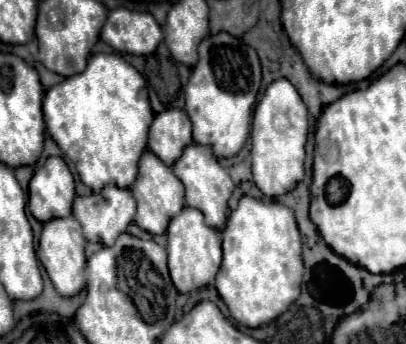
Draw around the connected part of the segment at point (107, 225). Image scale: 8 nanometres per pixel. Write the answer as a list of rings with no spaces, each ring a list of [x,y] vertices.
[[[106,186],[96,194],[90,196],[76,196],[74,198],[74,218],[82,226],[82,234],[88,242],[100,242],[104,246],[112,246],[118,234],[122,234],[128,224],[134,220],[136,214],[136,200],[130,190],[120,190],[118,186]]]

